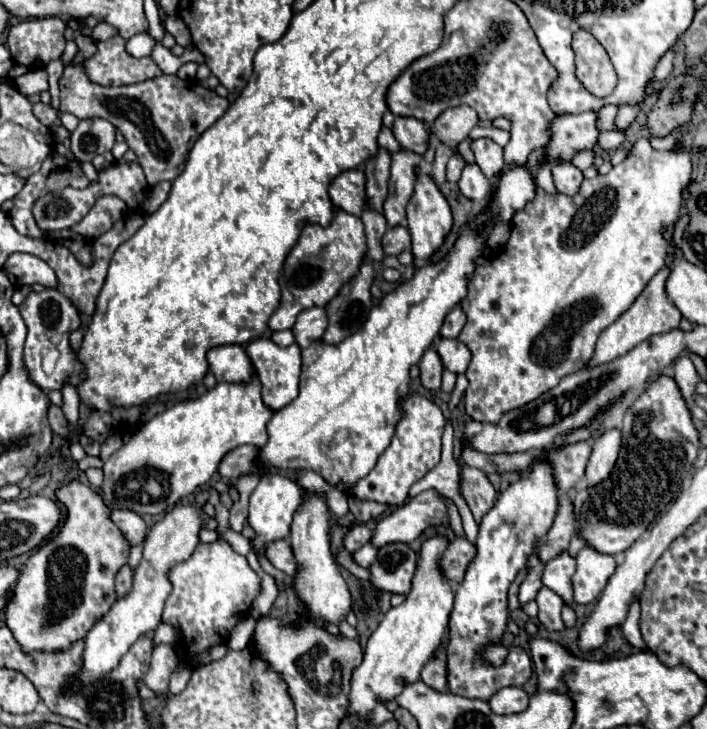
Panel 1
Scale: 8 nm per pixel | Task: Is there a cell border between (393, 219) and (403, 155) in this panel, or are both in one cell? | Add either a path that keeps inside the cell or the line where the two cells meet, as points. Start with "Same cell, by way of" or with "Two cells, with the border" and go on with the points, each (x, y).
Same cell, by way of (400, 216)

